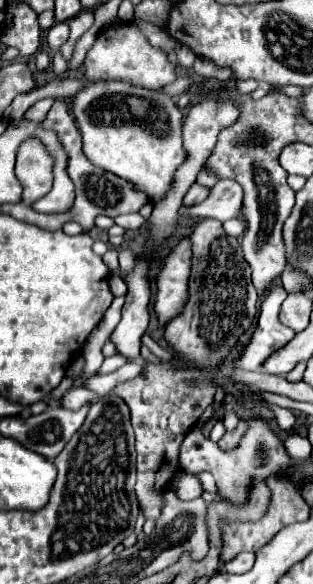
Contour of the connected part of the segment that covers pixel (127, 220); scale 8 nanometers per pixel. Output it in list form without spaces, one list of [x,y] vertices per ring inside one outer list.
[[[128,213],[128,215],[118,215],[114,221],[124,229],[140,229],[146,219],[140,213]]]

